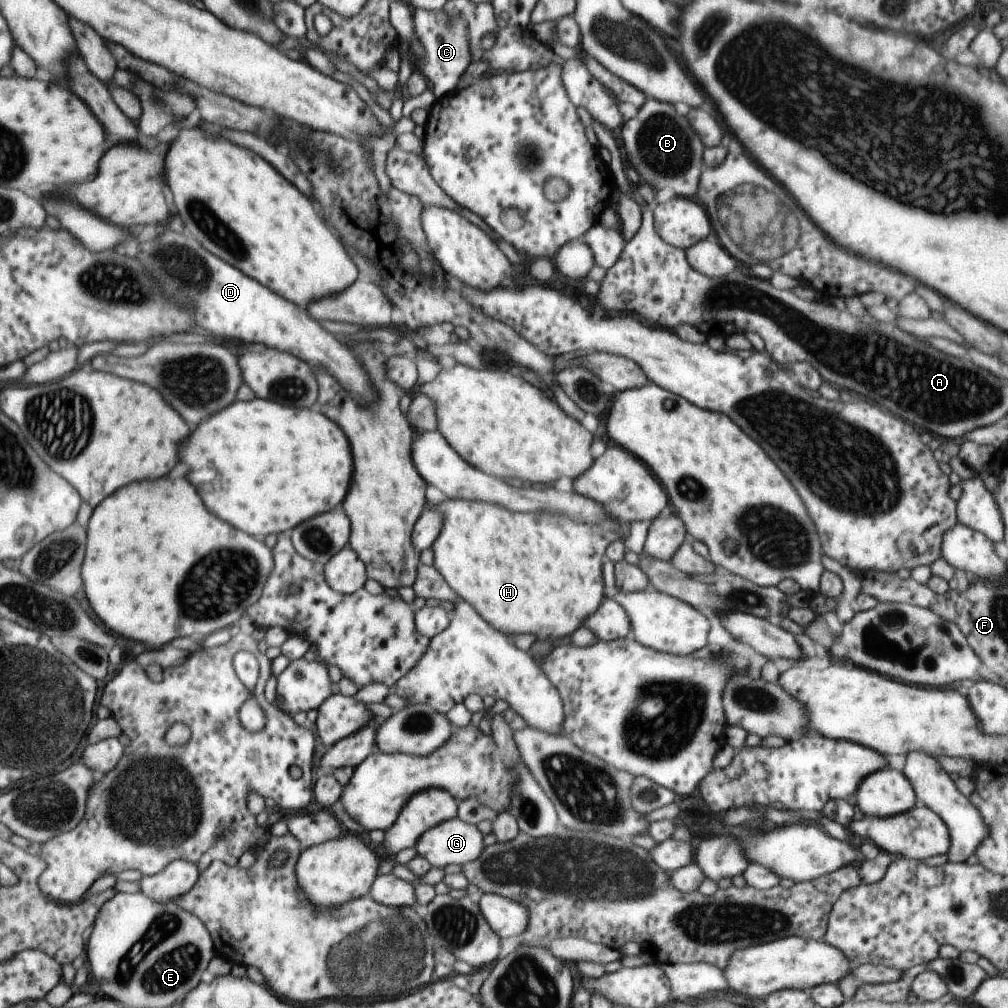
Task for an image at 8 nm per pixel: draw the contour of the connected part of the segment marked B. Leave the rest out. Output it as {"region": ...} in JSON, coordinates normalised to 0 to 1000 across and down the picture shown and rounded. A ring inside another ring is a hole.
{"region":[[[642,98],[632,115],[617,125],[616,135],[623,167],[633,180],[643,182],[651,189],[667,187],[673,195],[689,196],[699,145],[681,114],[673,113],[668,103]]]}

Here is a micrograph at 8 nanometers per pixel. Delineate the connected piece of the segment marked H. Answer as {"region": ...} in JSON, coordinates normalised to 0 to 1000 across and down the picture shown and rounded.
{"region":[[[440,496],[427,502],[440,514],[438,528],[431,537],[430,561],[450,587],[462,595],[494,627],[532,629],[540,637],[552,637],[565,631],[583,611],[596,602],[597,552],[609,538],[618,538],[625,520],[617,520],[614,528],[605,528],[587,520],[569,518],[563,512],[544,508],[506,508],[494,500],[467,496]]]}

